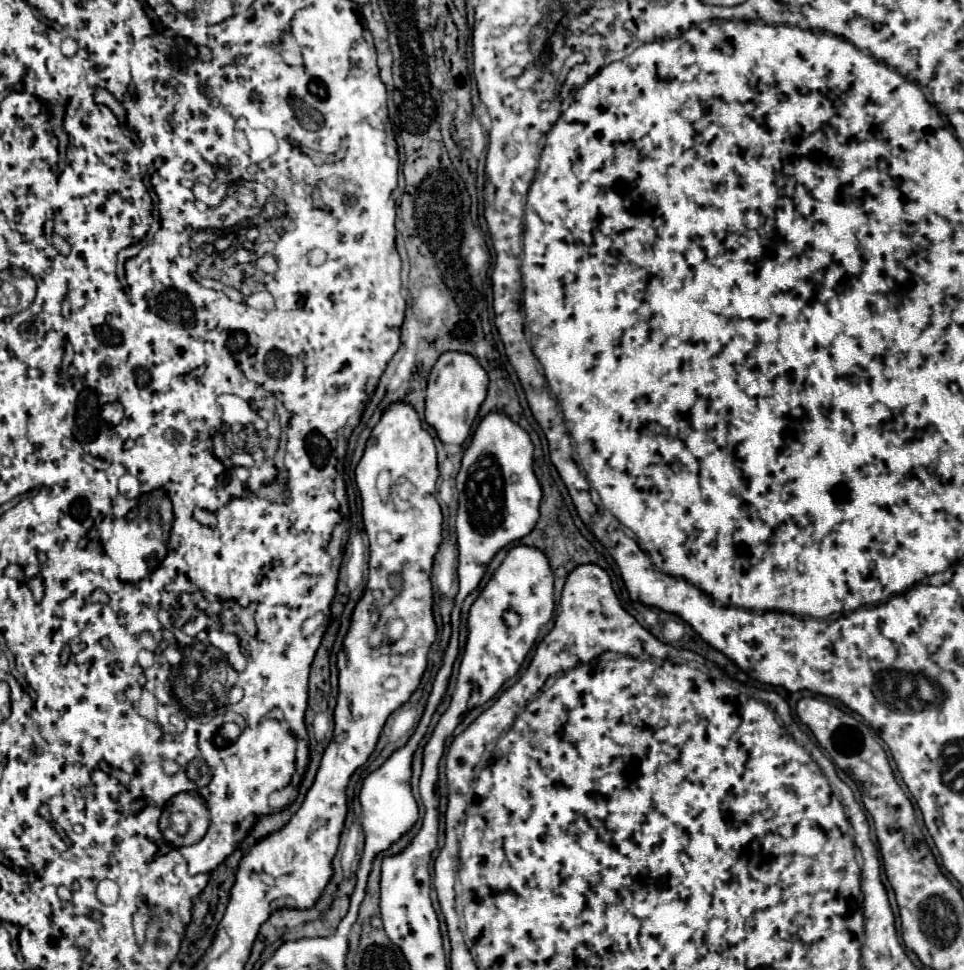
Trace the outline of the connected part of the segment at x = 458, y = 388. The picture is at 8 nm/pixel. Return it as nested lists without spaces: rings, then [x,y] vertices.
[[[449,351],[437,359],[427,385],[425,421],[437,431],[441,443],[459,447],[465,443],[465,439],[471,435],[471,425],[479,413],[479,407],[487,397],[487,385],[489,377],[485,369],[469,353]]]

